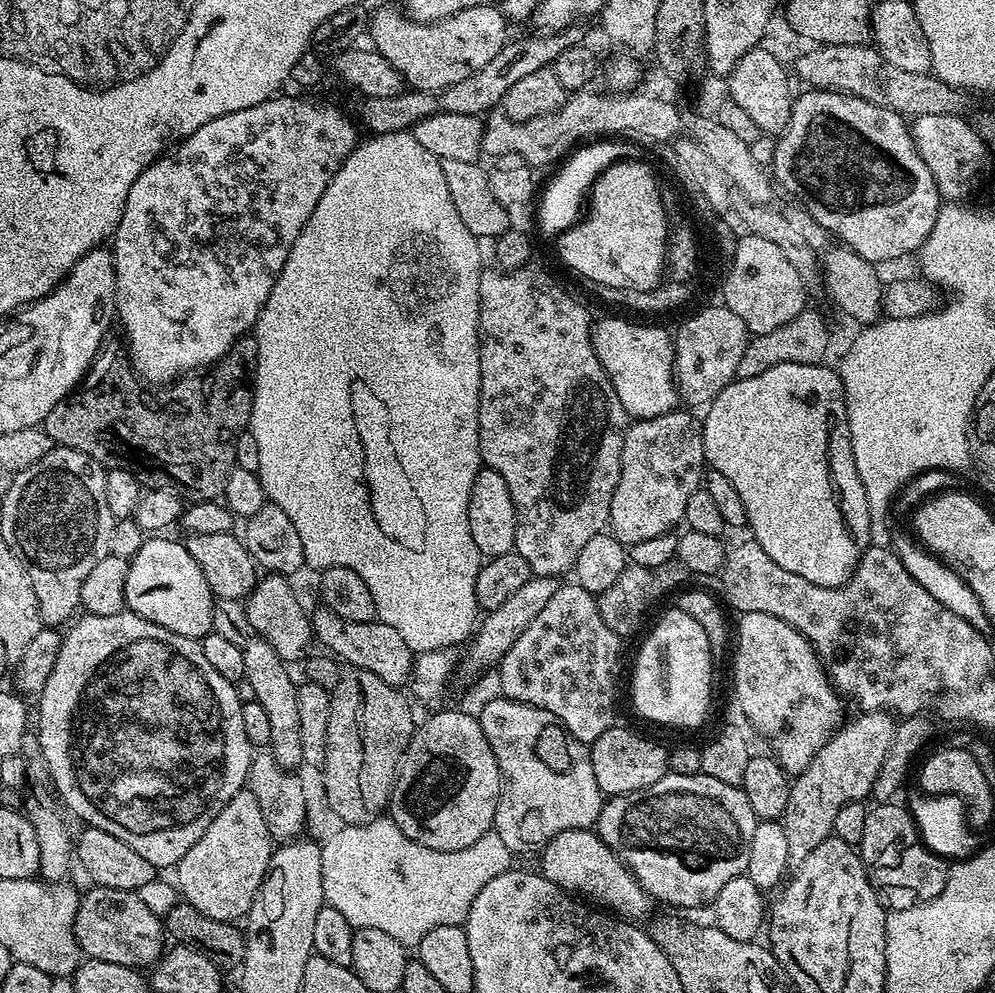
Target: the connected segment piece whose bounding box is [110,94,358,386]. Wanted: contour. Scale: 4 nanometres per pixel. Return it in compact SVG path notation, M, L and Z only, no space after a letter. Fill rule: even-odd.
M277 95L253 108L234 110L234 114L222 114L222 118L206 122L206 126L198 126L198 130L194 130L194 134L190 134L188 139L181 140L171 151L161 155L146 170L142 170L142 174L138 174L138 182L134 182L134 186L130 186L126 194L122 218L110 240L116 271L115 319L124 327L124 336L128 339L126 352L133 365L138 366L139 379L149 385L152 383L155 386L164 386L185 374L207 369L255 329L256 319L266 306L266 298L270 298L270 290L274 290L274 282L282 266L286 266L292 243L298 238L302 226L306 226L310 214L314 214L318 198L326 194L326 186L330 186L340 164L346 162L349 154L356 149L357 125L351 115L348 117L342 109L335 108L332 104L315 104L312 100L295 100L292 96L284 95Z

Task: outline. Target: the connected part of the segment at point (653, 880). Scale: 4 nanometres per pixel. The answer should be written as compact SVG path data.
M668 772L660 781L644 789L605 799L594 831L632 871L632 877L644 887L653 901L665 900L676 908L700 908L703 904L704 907L711 905L718 890L722 890L730 878L747 873L750 838L754 838L757 823L743 787L718 782L718 778L710 778L703 772L689 776Z

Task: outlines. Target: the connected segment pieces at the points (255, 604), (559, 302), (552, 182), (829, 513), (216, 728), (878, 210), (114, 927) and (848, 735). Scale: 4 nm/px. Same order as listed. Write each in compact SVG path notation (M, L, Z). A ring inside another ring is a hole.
M264 574L257 579L252 593L244 600L244 609L250 618L250 626L253 633L259 639L270 642L274 651L285 660L285 662L303 661L309 655L308 647L314 644L312 633L312 621L309 613L298 606L295 598L296 588L290 583L289 577L279 574Z
M537 266L516 268L512 272L495 270L481 271L480 274L480 405L478 406L478 438L480 439L480 458L483 467L502 474L502 479L510 490L510 498L516 511L516 546L514 551L522 554L530 566L533 576L563 577L563 572L571 573L576 566L578 553L582 546L594 538L594 534L608 528L610 502L620 477L622 446L624 435L628 433L630 417L627 410L618 402L618 394L598 362L592 345L594 316L591 316L554 277Z
M596 140L577 147L562 163L562 167L548 182L539 195L538 226L541 232L551 238L559 237L568 228L572 228L583 213L593 182L610 165L621 160L637 160L643 157L643 147L632 141Z
M823 363L783 364L782 366L770 366L770 370L765 370L764 373L758 374L754 378L735 379L713 398L711 404L707 405L705 412L708 413L702 416L702 427L704 430L704 458L707 467L718 470L718 474L726 474L726 478L730 478L734 490L738 490L742 503L746 505L747 527L752 528L751 539L760 544L762 550L766 550L766 554L770 554L770 558L774 558L774 562L778 562L778 566L790 570L790 574L799 574L801 578L806 578L806 582L814 582L814 586L837 588L856 573L856 567L862 554L870 547L872 538L870 522L872 519L868 513L866 490L862 486L862 478L858 478L858 470L852 453L848 411L844 401L844 387L840 381L840 374L835 367L824 367Z
M127 610L105 616L81 615L68 630L68 633L63 633L58 660L50 670L50 678L46 678L46 686L39 694L40 721L34 724L34 735L40 742L39 755L48 768L52 787L63 807L69 813L72 811L78 819L85 820L83 823L87 827L114 834L114 838L126 842L130 850L138 850L138 854L142 854L142 858L146 858L146 862L150 862L156 869L171 869L183 858L186 850L190 850L190 846L202 838L206 826L218 818L218 810L222 810L222 806L226 806L226 802L230 802L230 798L234 798L234 794L245 787L248 779L254 749L242 726L242 704L235 683L222 678L222 674L213 670L206 654L202 654L199 639L174 634L174 630L166 630L166 626L158 626Z
M804 90L800 96L797 95L792 101L792 113L790 122L786 130L781 132L776 141L776 153L770 167L771 175L781 184L782 187L790 190L791 194L796 196L796 200L825 228L828 232L833 232L837 236L839 243L845 248L852 249L862 258L869 260L871 264L883 266L887 260L900 260L903 256L915 253L934 230L934 222L938 218L942 207L942 197L938 186L934 182L934 174L930 174L930 166L922 162L922 154L914 146L912 129L909 121L904 116L896 113L894 110L883 109L882 106L876 106L874 102L864 101L860 97L851 96L850 93L827 91L827 90Z
M99 886L89 887L89 892L86 891L81 895L80 905L78 906L78 914L76 915L76 922L74 924L74 931L76 932L76 941L80 947L81 953L89 960L101 960L102 962L114 962L118 966L126 966L127 968L134 968L137 970L144 970L149 967L150 962L156 962L164 955L166 951L166 929L162 923L161 917L154 914L154 910L150 910L150 906L146 906L146 902L142 902L139 891L131 892L130 890L114 890L113 888L101 888Z
M888 712L860 714L857 720L851 720L833 733L822 750L814 754L810 766L806 766L806 770L802 770L791 781L792 789L782 823L786 830L788 858L793 865L801 864L814 846L833 835L834 818L842 806L864 802L871 797L883 759L894 741L897 721Z

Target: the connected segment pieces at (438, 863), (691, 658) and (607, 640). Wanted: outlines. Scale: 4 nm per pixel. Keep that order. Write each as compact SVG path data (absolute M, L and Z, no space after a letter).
M381 818L362 826L345 824L337 827L337 829L337 832L328 841L323 841L320 844L322 890L324 891L325 905L338 910L338 914L342 914L346 918L346 922L352 924L353 929L373 928L374 930L383 930L385 934L390 934L390 938L394 938L408 950L419 946L422 938L426 938L426 934L430 934L430 930L434 930L438 926L463 925L474 898L478 898L478 890L482 890L482 886L486 886L486 882L490 882L490 878L498 878L498 874L507 872L513 867L514 854L508 849L506 842L502 842L502 838L495 830L482 834L482 838L478 838L478 842L474 842L474 846L466 846L466 850L450 850L447 852L446 850L430 850L430 846L422 846L418 842L406 838L406 834L402 834L402 830L398 830L398 826L391 818Z
M669 607L669 612L664 612L660 616L660 621L648 632L648 637L644 640L644 645L640 648L640 653L636 656L636 669L632 672L632 704L648 720L653 720L656 724L669 724L672 728L696 728L708 716L708 707L712 704L712 667L714 661L710 654L710 642L706 642L706 634L702 631L702 626L690 618L690 614L682 614L678 607Z
M575 582L561 583L556 589L554 598L550 598L550 602L546 602L546 607L538 614L538 618L534 618L534 622L530 622L530 626L526 626L526 630L522 630L518 642L514 642L514 646L510 646L510 650L506 650L506 654L501 658L498 665L498 673L500 672L499 695L505 696L507 700L513 700L514 702L538 706L538 710L550 710L550 714L554 714L554 718L560 720L560 725L571 736L578 738L589 746L599 738L600 734L605 734L610 730L618 720L616 718L616 663L620 660L620 644L622 644L622 637L614 634L614 630L610 630L610 626L606 626L606 622L602 622L602 614L598 610L596 601L597 597L593 593L587 592L581 584Z

